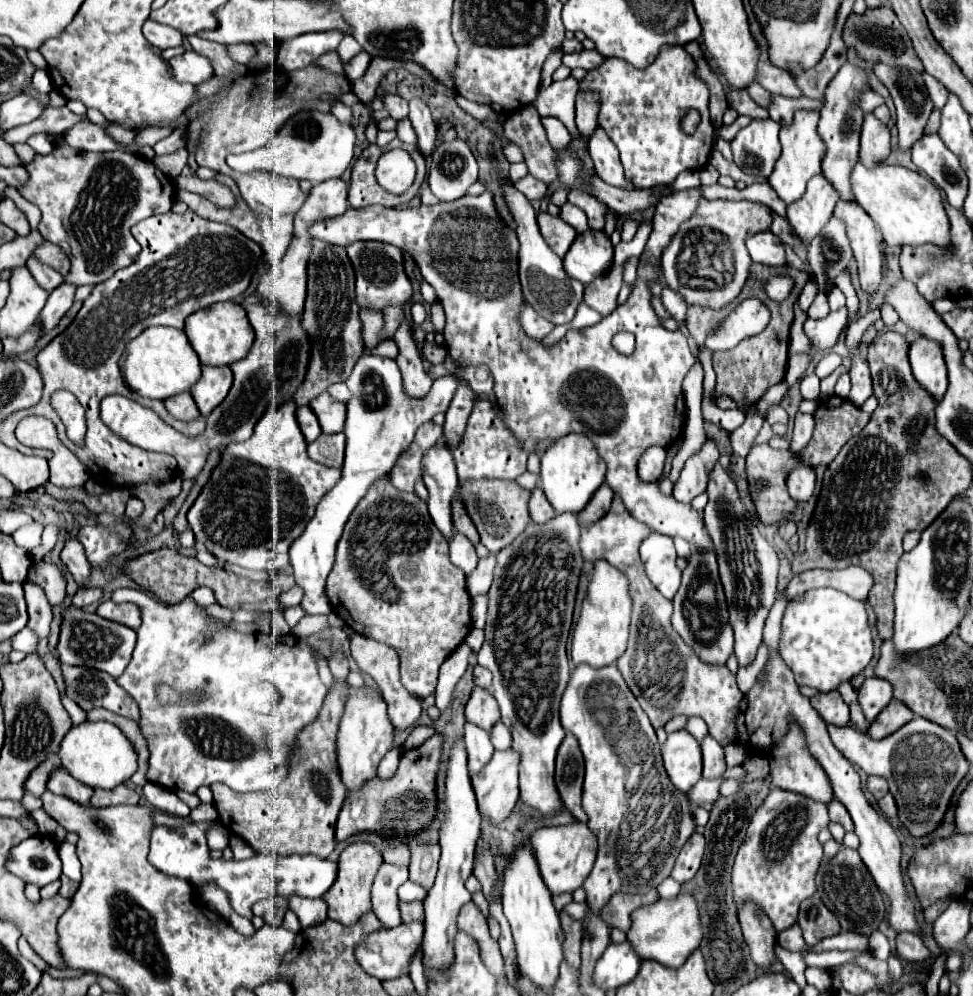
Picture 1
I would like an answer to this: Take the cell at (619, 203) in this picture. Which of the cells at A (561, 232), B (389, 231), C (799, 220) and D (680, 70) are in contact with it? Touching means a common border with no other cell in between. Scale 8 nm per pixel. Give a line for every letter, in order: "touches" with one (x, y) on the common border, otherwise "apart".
A: apart
B: touches (663, 197)
C: apart
D: touches (652, 186)

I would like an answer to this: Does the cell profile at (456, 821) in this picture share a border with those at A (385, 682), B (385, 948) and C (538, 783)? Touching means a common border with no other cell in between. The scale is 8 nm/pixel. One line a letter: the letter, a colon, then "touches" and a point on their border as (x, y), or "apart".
A: apart
B: touches (423, 933)
C: apart

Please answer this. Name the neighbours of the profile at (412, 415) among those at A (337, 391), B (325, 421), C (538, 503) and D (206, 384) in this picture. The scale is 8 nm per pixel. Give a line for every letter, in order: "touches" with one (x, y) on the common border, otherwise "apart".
A: touches (349, 391)
B: touches (345, 416)
C: apart
D: apart

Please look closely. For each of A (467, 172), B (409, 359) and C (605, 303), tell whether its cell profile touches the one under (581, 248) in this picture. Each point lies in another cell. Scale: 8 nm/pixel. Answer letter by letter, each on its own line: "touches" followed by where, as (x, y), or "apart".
A: apart
B: apart
C: touches (601, 275)

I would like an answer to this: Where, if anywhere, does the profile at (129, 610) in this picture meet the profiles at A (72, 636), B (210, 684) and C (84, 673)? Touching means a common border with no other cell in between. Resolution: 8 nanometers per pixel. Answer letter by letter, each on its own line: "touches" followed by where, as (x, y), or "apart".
A: touches (115, 622)
B: touches (135, 604)
C: apart

